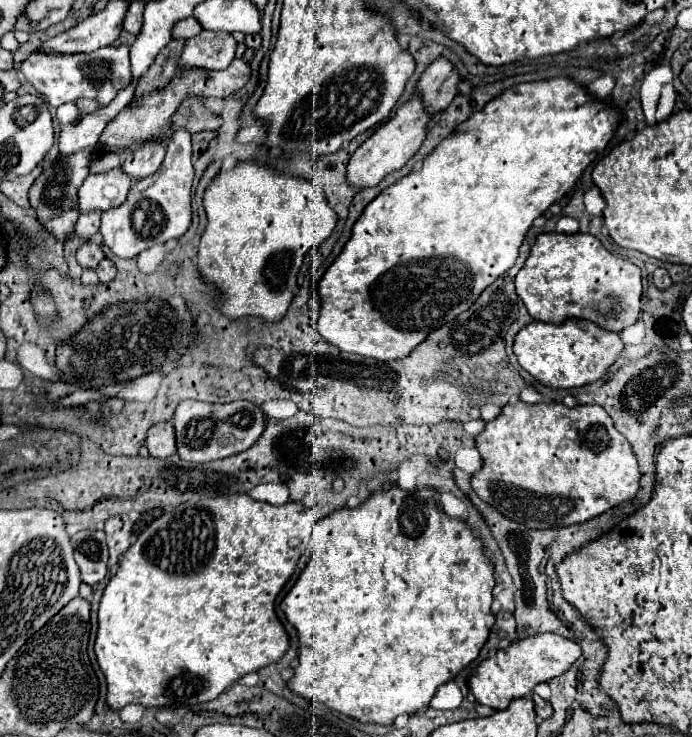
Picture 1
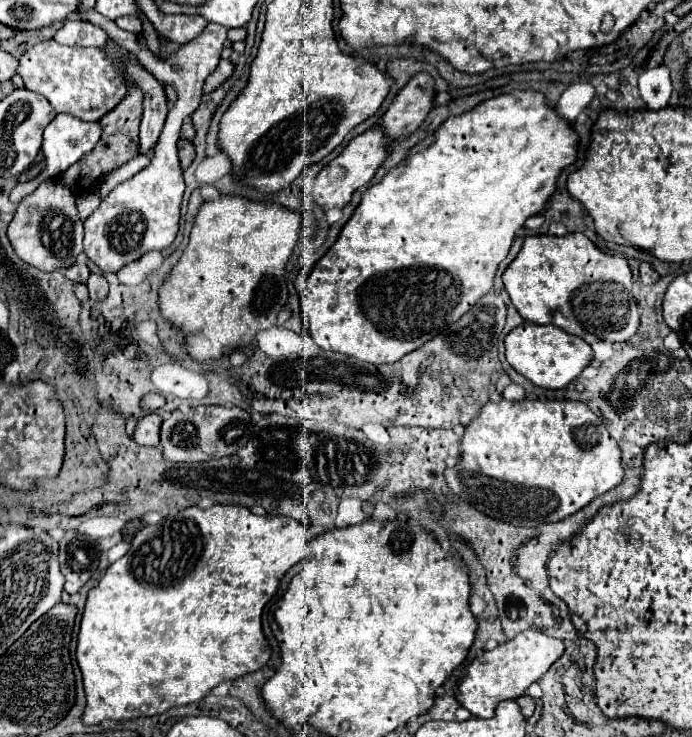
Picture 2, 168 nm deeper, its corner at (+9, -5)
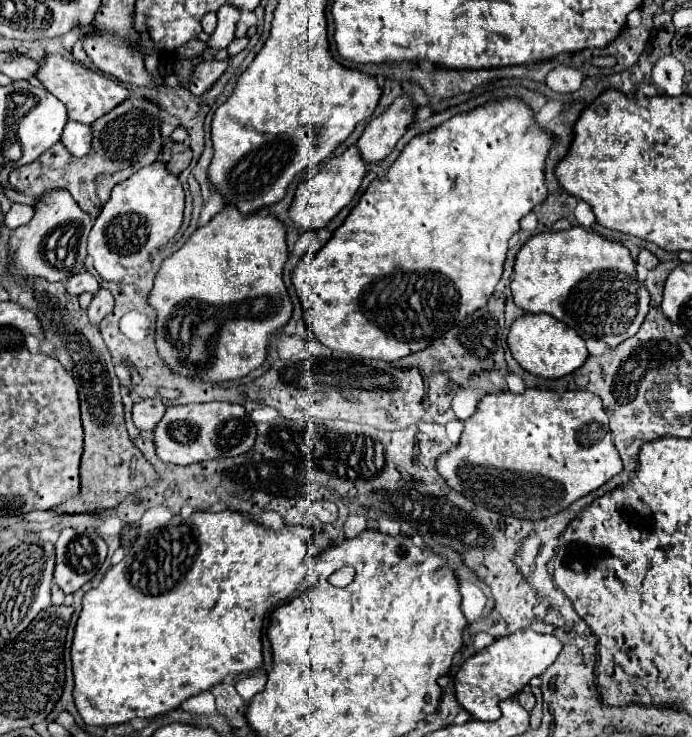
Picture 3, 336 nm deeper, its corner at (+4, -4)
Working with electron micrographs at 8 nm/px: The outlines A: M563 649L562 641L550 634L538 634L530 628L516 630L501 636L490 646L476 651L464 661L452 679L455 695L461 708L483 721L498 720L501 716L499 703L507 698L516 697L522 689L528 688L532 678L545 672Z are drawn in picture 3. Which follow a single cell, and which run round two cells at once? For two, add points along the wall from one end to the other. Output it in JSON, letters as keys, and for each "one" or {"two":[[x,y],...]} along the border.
{"A":"one"}

